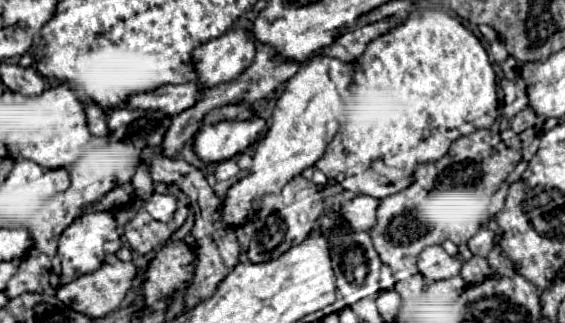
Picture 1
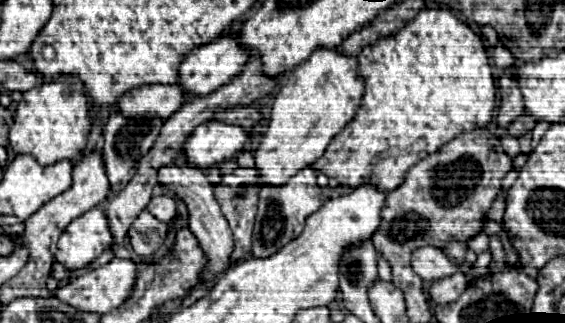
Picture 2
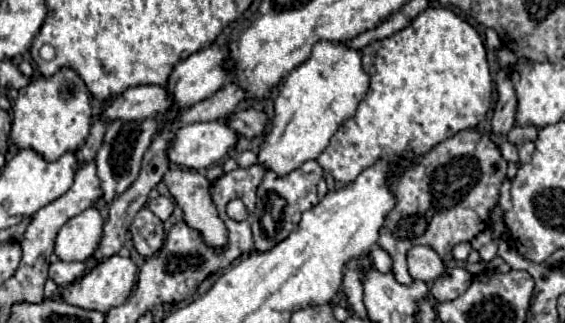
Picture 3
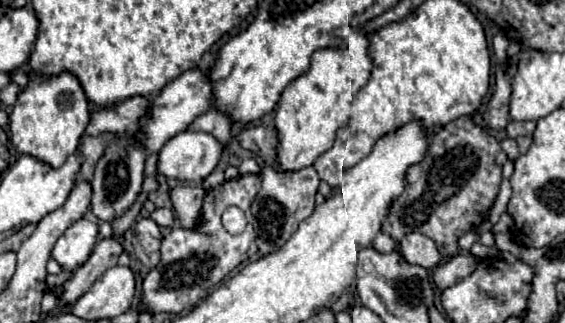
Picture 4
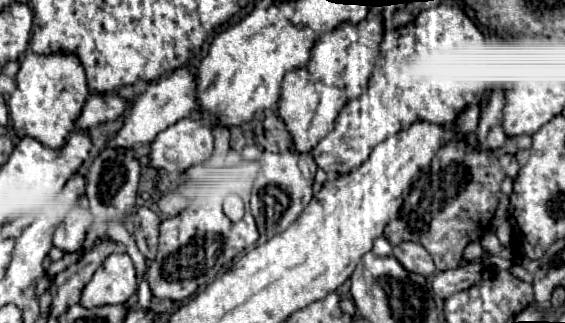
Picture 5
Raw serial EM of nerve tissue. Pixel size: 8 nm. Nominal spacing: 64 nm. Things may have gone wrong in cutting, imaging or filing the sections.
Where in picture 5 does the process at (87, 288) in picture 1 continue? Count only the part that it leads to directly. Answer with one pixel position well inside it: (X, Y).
(115, 282)

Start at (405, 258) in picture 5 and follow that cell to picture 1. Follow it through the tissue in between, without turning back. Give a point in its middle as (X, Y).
(435, 264)

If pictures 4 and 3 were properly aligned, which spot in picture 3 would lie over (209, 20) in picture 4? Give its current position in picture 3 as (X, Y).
(210, 9)

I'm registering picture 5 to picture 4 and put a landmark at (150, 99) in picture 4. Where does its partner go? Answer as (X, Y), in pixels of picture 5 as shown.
(151, 88)

